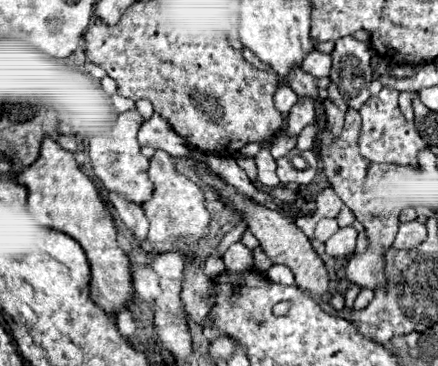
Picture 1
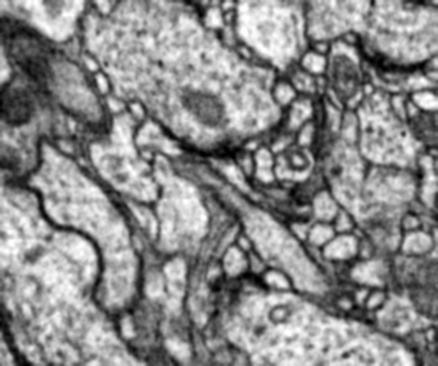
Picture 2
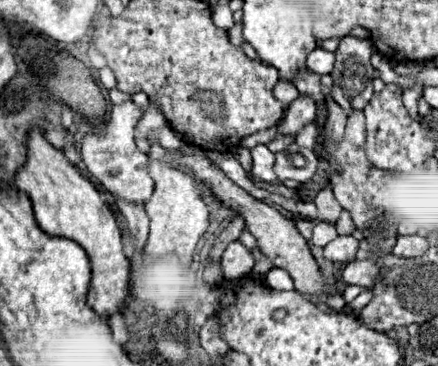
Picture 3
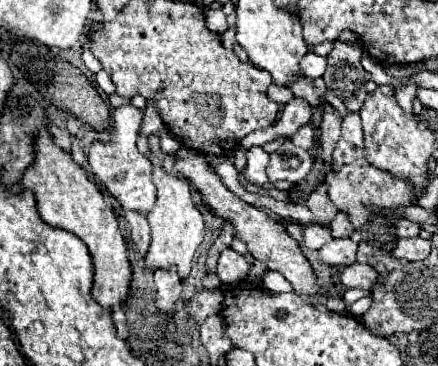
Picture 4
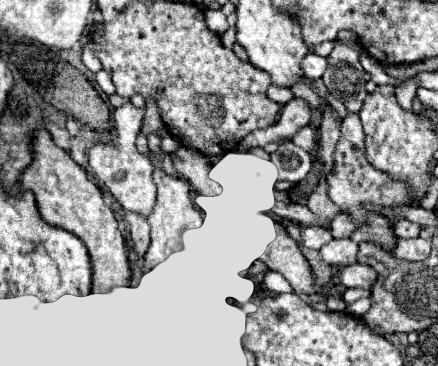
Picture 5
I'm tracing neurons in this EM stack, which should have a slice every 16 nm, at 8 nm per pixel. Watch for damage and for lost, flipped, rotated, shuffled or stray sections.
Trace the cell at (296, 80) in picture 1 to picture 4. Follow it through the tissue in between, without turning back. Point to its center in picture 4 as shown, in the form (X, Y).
(305, 89)

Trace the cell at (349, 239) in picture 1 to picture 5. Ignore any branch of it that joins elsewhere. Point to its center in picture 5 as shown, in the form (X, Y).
(340, 252)

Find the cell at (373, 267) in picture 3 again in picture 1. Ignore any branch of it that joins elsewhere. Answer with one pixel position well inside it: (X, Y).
(377, 191)

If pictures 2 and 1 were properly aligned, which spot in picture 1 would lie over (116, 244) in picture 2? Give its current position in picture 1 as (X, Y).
(101, 245)

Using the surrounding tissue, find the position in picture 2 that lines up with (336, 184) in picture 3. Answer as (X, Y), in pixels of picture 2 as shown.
(333, 183)

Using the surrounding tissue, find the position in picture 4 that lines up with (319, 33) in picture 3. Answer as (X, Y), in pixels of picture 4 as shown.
(310, 37)

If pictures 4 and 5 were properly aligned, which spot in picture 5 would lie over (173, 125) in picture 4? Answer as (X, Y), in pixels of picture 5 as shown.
(173, 125)

